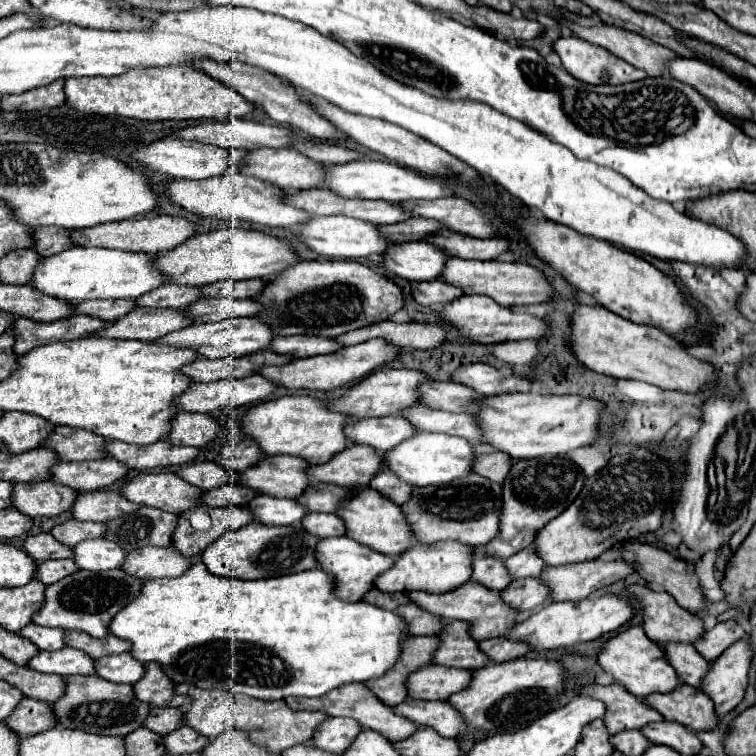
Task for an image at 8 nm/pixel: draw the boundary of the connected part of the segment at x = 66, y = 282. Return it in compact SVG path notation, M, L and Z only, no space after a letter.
M72 247L70 251L44 257L30 279L30 285L40 293L68 303L88 299L136 299L164 283L166 279L152 267L152 255L98 247Z

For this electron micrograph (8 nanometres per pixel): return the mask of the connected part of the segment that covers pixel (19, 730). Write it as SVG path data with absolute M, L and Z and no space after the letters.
M24 697L16 707L16 711L12 711L8 719L4 719L4 723L18 737L24 737L24 735L36 735L40 731L52 729L56 725L56 719L48 703Z

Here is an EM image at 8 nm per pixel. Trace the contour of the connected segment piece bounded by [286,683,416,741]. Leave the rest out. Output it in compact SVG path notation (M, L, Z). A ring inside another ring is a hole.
M352 683L352 685L344 685L344 687L336 687L336 691L328 691L328 695L322 695L320 699L286 699L286 705L292 709L304 709L304 711L324 711L326 715L340 715L340 717L350 717L356 719L360 723L362 729L370 729L376 731L380 735L384 735L388 741L396 741L396 739L406 739L416 731L416 725L400 715L396 715L392 711L392 707L380 703L380 699L376 699L376 695L372 695L372 691L364 685L364 683Z

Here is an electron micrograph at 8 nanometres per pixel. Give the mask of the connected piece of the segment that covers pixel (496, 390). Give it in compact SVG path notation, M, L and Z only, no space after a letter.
M486 363L462 365L462 367L458 367L458 371L452 373L450 381L472 387L472 391L476 391L480 397L514 393L514 391L526 393L526 391L530 391L530 385L532 385L530 379L526 379L526 377L518 377L518 375L504 377L498 369L494 369L492 365L486 365Z

